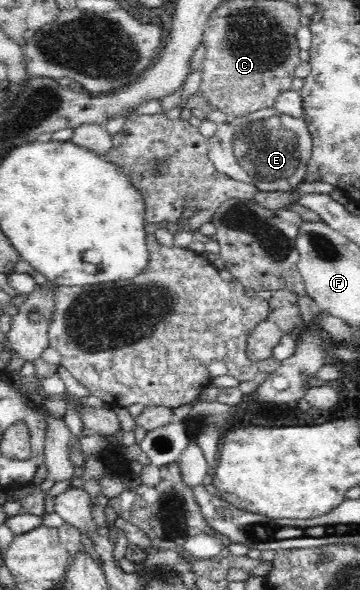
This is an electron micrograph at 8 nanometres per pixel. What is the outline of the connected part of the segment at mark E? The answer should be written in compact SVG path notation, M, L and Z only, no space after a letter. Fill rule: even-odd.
M274 107L217 124L214 136L208 139L208 156L218 172L264 192L288 192L298 188L305 181L312 148L312 135L306 123L278 112Z

